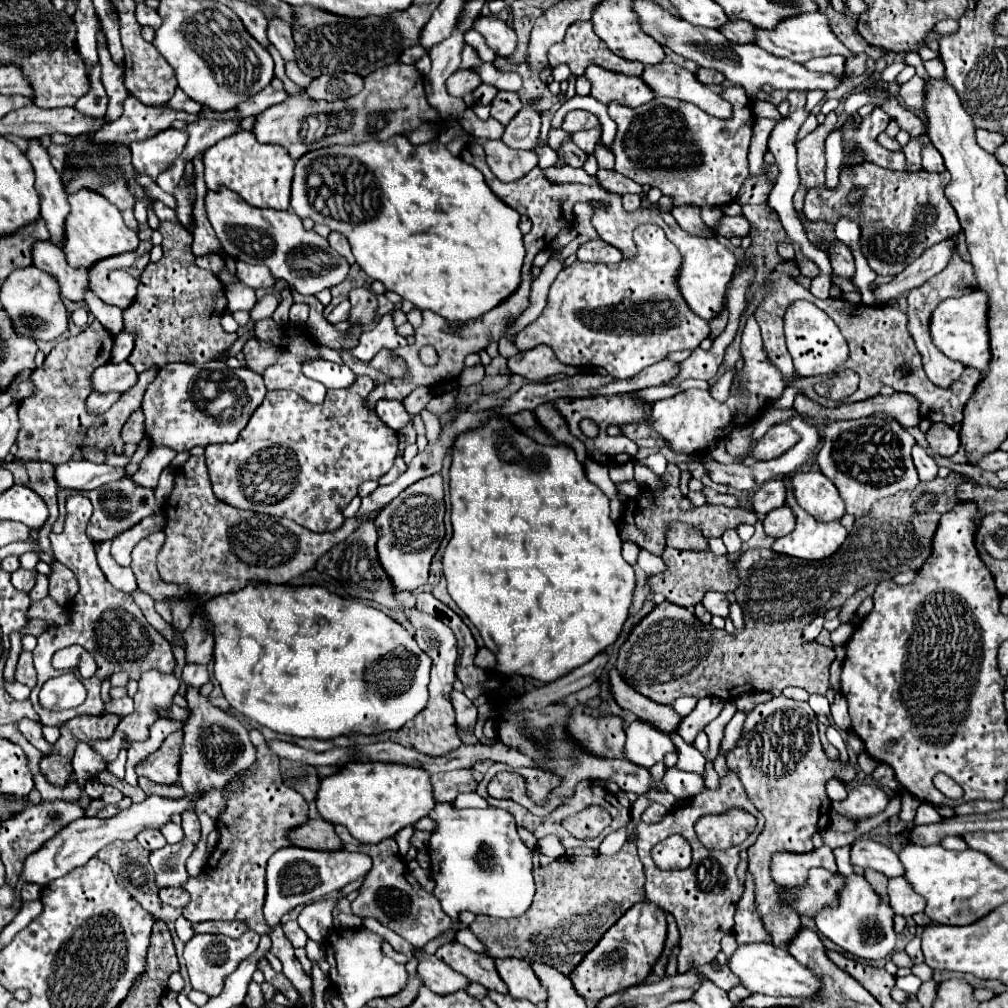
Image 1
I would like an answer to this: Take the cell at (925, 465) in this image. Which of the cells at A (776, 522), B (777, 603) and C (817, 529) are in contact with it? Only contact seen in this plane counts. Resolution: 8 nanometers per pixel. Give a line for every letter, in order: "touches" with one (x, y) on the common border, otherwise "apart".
A: apart
B: touches (929, 480)
C: apart

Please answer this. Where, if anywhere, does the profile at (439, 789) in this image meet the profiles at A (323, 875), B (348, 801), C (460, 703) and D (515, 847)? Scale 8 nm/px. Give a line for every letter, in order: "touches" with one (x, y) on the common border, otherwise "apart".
A: apart
B: touches (431, 789)
C: apart
D: touches (443, 802)

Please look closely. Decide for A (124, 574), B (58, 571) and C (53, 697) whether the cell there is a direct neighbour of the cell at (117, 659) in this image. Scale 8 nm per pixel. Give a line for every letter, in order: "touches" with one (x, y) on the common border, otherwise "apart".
A: touches (104, 573)
B: touches (74, 577)
C: touches (60, 709)

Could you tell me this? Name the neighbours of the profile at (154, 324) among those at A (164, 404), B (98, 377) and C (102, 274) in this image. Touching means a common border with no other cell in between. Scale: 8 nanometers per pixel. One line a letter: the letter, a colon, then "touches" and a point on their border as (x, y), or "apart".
A: touches (201, 363)
B: touches (132, 366)
C: touches (136, 286)

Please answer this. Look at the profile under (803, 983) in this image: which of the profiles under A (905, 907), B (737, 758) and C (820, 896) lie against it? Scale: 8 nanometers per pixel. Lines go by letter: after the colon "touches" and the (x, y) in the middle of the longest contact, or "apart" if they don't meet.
A: apart
B: touches (777, 946)
C: apart

